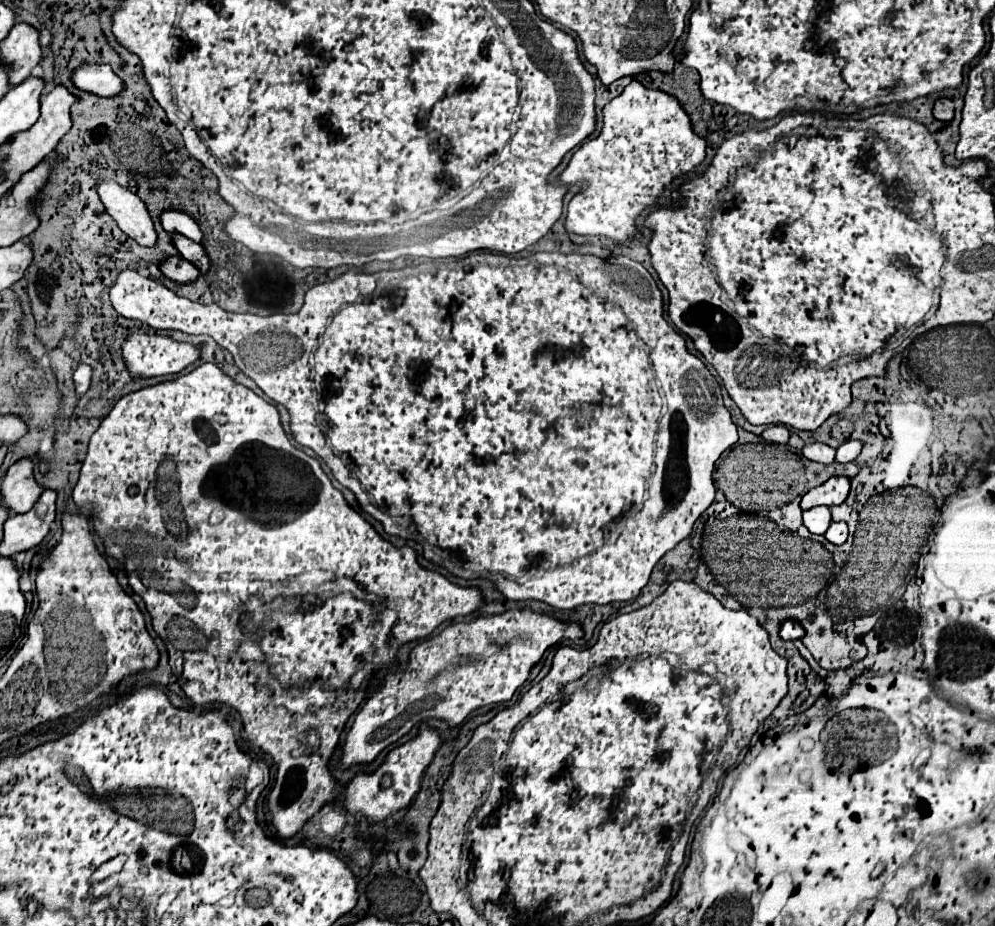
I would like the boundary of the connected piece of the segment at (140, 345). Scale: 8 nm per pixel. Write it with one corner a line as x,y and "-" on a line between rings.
130,335
122,345
132,377
174,375
198,359
198,349
162,335

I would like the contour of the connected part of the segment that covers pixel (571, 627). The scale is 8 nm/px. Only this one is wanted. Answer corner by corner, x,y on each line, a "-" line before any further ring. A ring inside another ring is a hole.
512,609
500,615
490,617
478,617
470,623
454,623
448,625
440,635
432,635
424,641
420,641
412,653
408,667
404,671
394,671
384,677
384,683
380,685
380,691
374,693
360,713
354,719
354,725
346,737
344,743
344,755
340,767
350,767
356,763
368,763
374,761
376,755
388,747
390,743
398,741
402,735
406,735
414,725
426,721
428,717
440,717
448,721
450,725
458,725
466,719
470,711
482,705
508,701
514,691
528,679
530,667
538,663
544,655
544,651
558,643
574,643
582,637
582,629
576,623
562,623
554,617
534,613
530,609

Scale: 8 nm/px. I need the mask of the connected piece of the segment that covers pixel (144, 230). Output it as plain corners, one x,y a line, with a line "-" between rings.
98,181
96,191
118,227
142,247
154,247
158,233
146,203
116,181

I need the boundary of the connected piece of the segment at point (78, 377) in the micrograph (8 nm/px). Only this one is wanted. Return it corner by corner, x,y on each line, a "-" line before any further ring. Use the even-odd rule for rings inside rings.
78,365
78,369
74,371
76,393
84,395
90,389
90,381
92,381
92,367
90,365

